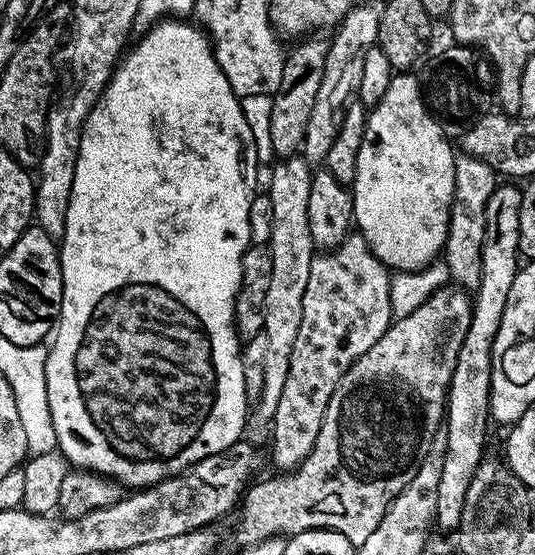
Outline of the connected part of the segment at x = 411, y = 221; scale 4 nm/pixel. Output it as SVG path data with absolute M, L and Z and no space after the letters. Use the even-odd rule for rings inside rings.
M395 74L388 94L384 94L375 108L369 109L360 154L356 154L356 178L352 185L357 231L368 242L370 253L394 272L415 272L439 259L446 246L450 203L456 182L456 148L446 141L443 125L430 111L419 77L417 80L410 75L414 74Z

